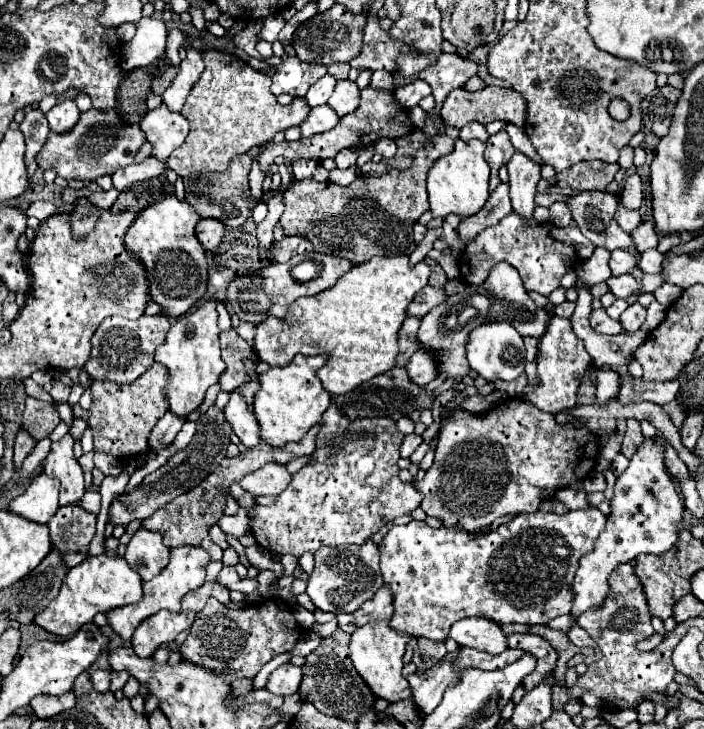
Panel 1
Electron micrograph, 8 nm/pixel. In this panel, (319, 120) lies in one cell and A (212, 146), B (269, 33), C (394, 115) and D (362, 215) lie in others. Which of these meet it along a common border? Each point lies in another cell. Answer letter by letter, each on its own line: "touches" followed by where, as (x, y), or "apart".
A: touches (305, 118)
B: apart
C: touches (324, 131)
D: apart

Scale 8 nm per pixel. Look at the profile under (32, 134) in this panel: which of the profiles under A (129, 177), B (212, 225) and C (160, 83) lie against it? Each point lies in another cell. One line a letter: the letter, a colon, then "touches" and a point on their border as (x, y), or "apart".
A: apart
B: apart
C: apart

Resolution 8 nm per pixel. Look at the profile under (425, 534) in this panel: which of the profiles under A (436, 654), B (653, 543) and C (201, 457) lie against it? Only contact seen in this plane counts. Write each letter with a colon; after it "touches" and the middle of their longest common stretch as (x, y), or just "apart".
A: touches (430, 639)
B: touches (578, 564)
C: apart

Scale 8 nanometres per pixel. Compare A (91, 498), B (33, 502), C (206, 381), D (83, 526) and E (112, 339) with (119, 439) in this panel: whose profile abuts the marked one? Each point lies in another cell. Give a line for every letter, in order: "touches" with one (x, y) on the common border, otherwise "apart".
A: apart
B: apart
C: touches (166, 383)
D: apart
E: touches (127, 382)

